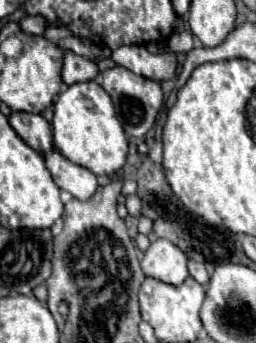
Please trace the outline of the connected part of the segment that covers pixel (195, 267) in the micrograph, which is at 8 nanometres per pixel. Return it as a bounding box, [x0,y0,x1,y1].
[189,260,209,286]

